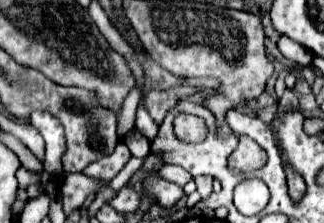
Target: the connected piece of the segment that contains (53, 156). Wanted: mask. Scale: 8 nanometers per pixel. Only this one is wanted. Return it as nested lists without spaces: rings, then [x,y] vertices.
[[[36,111],[30,121],[45,138],[45,168],[51,176],[59,176],[61,170],[61,154],[66,150],[66,138],[61,122],[47,111]]]

